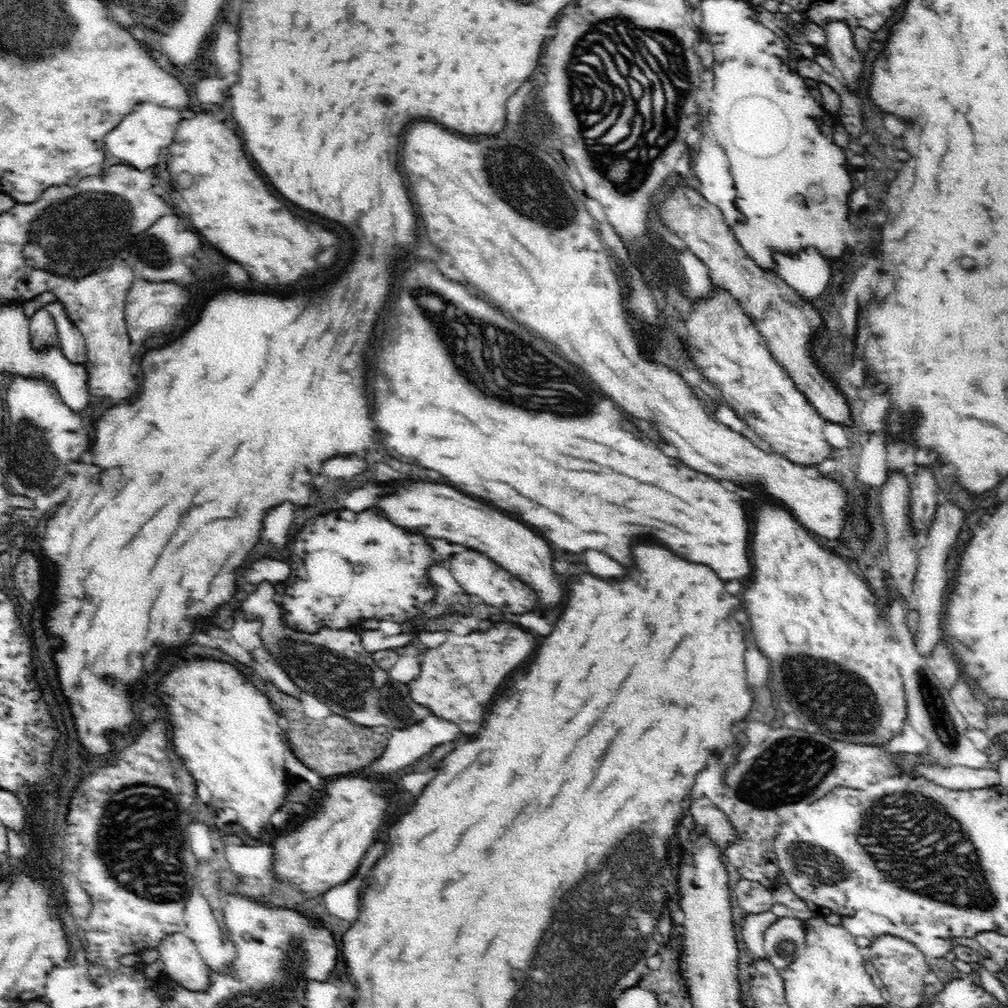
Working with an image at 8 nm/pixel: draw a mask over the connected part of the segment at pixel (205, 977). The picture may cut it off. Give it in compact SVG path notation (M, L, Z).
M168 933L155 951L164 964L163 973L178 981L182 987L191 991L205 991L209 987L211 967L185 933Z

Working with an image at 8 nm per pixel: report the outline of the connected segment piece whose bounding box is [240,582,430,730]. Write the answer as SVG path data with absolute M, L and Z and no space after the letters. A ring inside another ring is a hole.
M270 582L256 584L256 590L246 594L246 598L240 602L240 608L244 612L254 614L260 618L260 632L262 644L270 654L276 658L280 666L284 666L286 674L292 678L296 686L316 696L322 704L326 704L328 710L334 710L346 718L358 718L356 712L362 712L362 708L378 706L378 710L384 708L387 712L390 729L402 729L420 722L429 715L430 710L418 704L410 697L408 683L396 682L388 678L382 668L378 667L362 646L358 636L352 630L330 630L320 628L316 634L304 634L294 627L288 627L284 621L282 605L274 601L274 585Z

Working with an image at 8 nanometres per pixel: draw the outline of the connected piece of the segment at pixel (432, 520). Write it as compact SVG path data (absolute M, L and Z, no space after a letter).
M398 480L390 482L388 488L388 494L378 499L378 508L382 508L390 522L402 526L408 532L443 538L484 554L537 592L540 614L543 616L550 614L552 607L558 606L556 600L560 600L561 584L557 582L559 576L552 567L554 556L550 554L546 540L534 534L534 528L528 530L500 510L468 498L448 484Z

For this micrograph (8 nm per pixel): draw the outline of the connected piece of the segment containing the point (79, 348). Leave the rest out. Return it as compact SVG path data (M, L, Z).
M54 301L44 306L52 315L59 338L59 347L63 355L73 363L85 364L87 362L87 346L82 333L72 324L70 318L60 302Z

